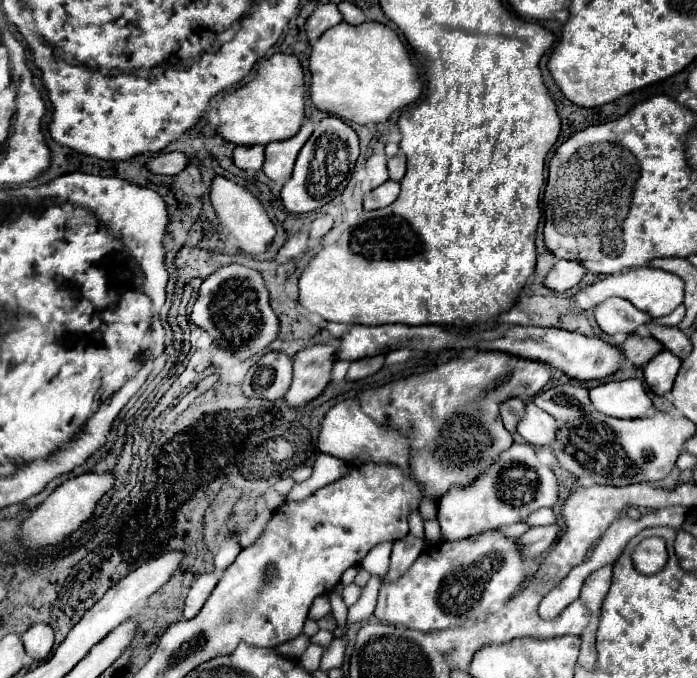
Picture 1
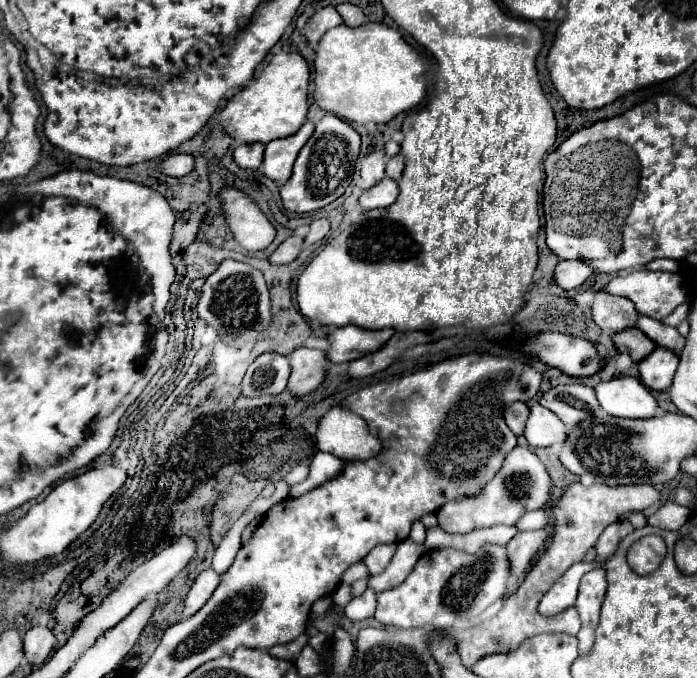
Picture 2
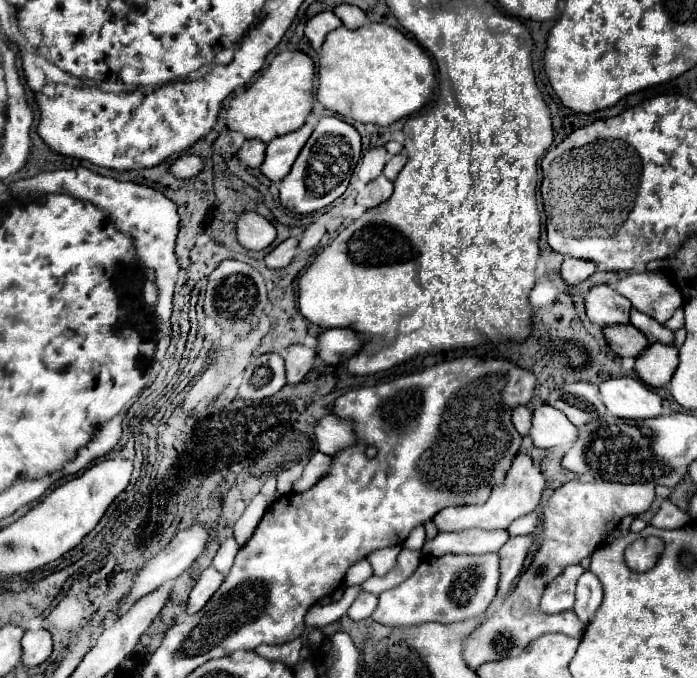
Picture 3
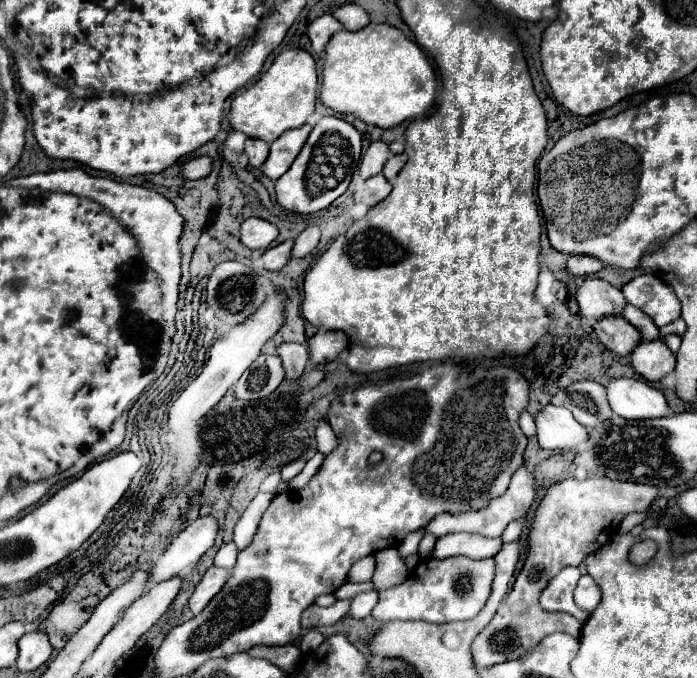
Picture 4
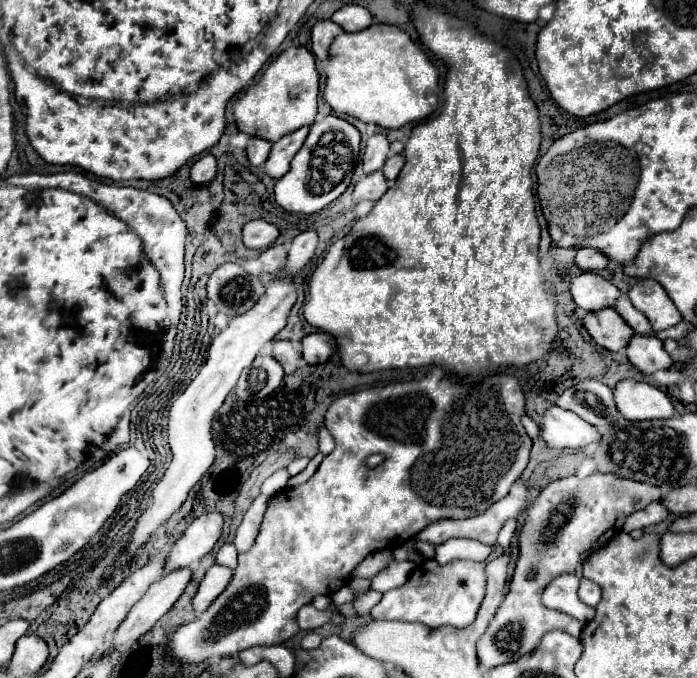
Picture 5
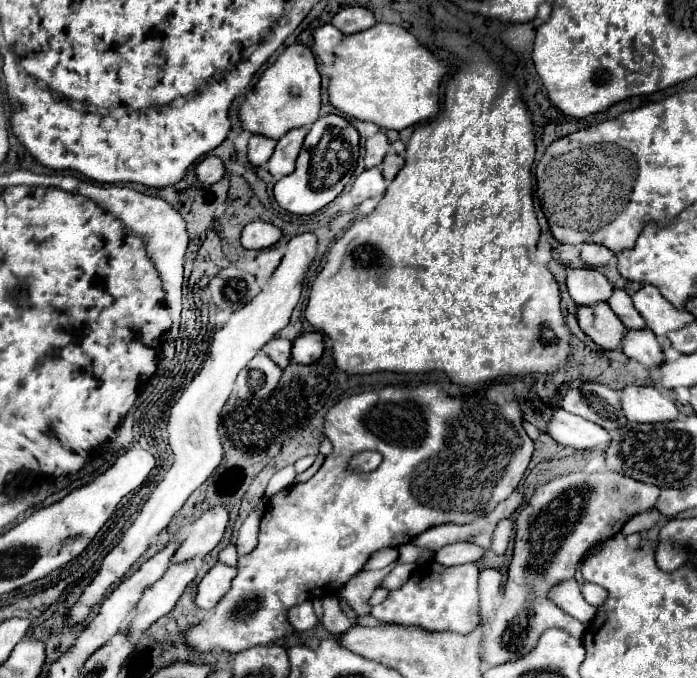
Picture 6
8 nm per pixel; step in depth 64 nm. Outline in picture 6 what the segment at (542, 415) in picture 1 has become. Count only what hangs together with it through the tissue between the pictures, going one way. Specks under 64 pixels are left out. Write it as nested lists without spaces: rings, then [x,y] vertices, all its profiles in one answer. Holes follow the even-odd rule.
[[[556,408],[552,420],[548,422],[546,434],[560,446],[570,446],[574,450],[604,448],[610,442],[610,434],[596,426],[594,422],[584,420],[582,416],[570,414],[562,408]]]

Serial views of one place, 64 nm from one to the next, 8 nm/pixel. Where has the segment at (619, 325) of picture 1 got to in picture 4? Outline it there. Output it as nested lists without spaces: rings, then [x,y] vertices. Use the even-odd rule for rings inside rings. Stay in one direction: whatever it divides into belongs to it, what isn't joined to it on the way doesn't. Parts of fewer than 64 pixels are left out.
[[[586,278],[578,286],[576,300],[580,304],[580,312],[590,322],[598,322],[606,316],[622,316],[622,310],[626,306],[624,294],[606,280],[598,278]]]

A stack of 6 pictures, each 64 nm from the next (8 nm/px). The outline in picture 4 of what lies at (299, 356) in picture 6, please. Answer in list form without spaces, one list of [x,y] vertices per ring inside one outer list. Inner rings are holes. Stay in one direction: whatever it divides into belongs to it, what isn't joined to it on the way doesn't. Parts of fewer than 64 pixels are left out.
[[[318,332],[310,338],[310,360],[314,364],[328,364],[348,350],[348,336],[344,332]]]

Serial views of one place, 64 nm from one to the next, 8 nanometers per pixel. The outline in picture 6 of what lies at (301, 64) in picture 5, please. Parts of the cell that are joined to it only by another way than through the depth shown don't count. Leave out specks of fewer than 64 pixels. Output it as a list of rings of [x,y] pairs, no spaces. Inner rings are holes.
[[[292,44],[284,50],[284,54],[272,64],[268,66],[260,80],[256,82],[256,86],[246,94],[244,102],[238,106],[238,118],[242,122],[242,128],[250,134],[262,134],[262,136],[268,136],[268,138],[282,138],[288,130],[294,130],[294,128],[310,128],[316,120],[318,120],[318,112],[320,112],[320,74],[316,70],[316,60],[314,60],[314,54],[310,52],[308,46],[302,46],[302,44]]]

